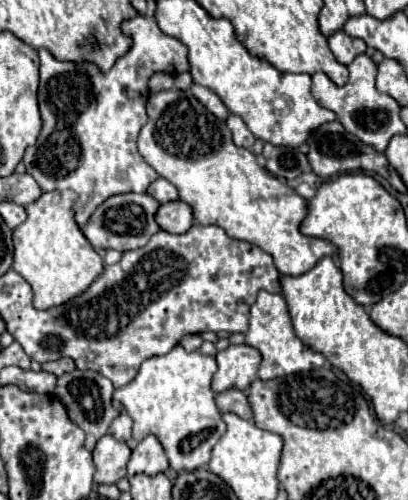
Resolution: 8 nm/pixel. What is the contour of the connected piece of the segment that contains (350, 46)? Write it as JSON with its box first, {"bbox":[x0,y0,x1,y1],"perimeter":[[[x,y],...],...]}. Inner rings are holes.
{"bbox":[329,31,367,65],"perimeter":[[[335,31],[331,37],[329,37],[329,47],[335,55],[335,59],[343,65],[349,65],[357,55],[365,53],[367,45],[363,39],[355,39],[355,37],[349,37],[345,31]]]}

